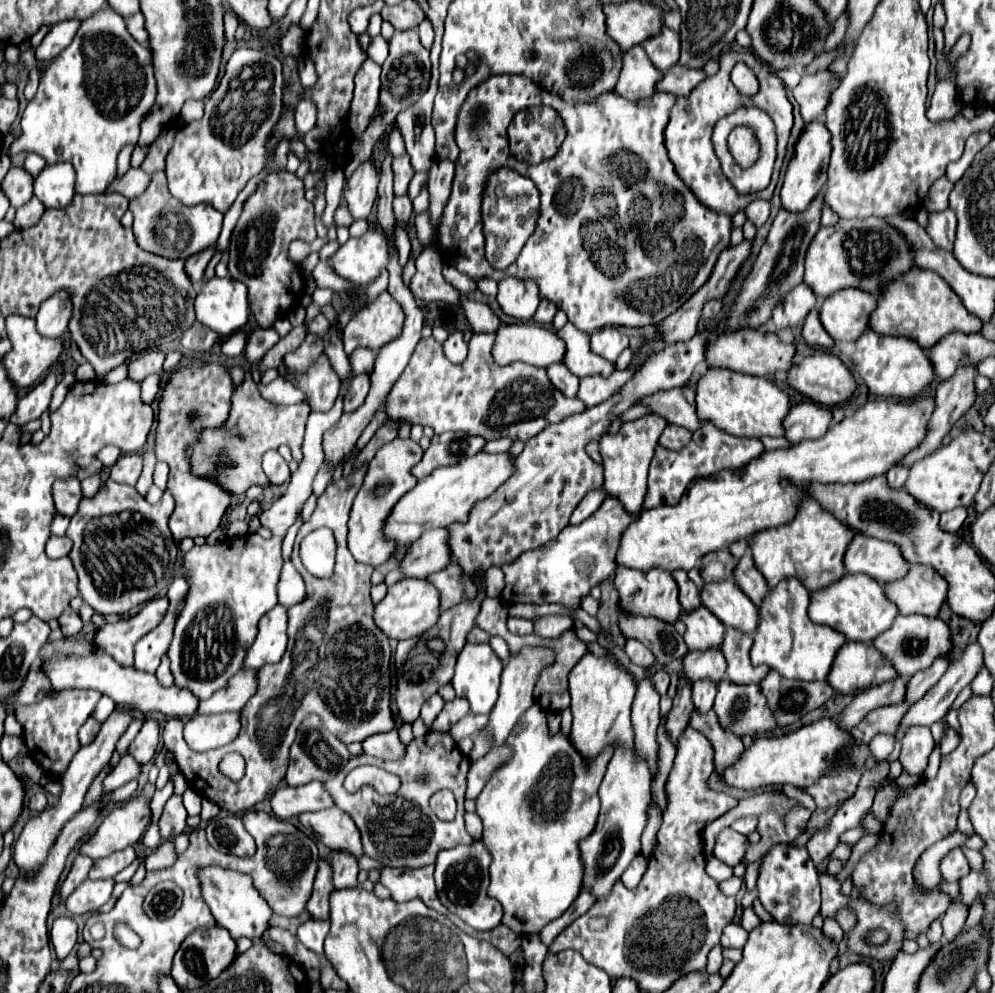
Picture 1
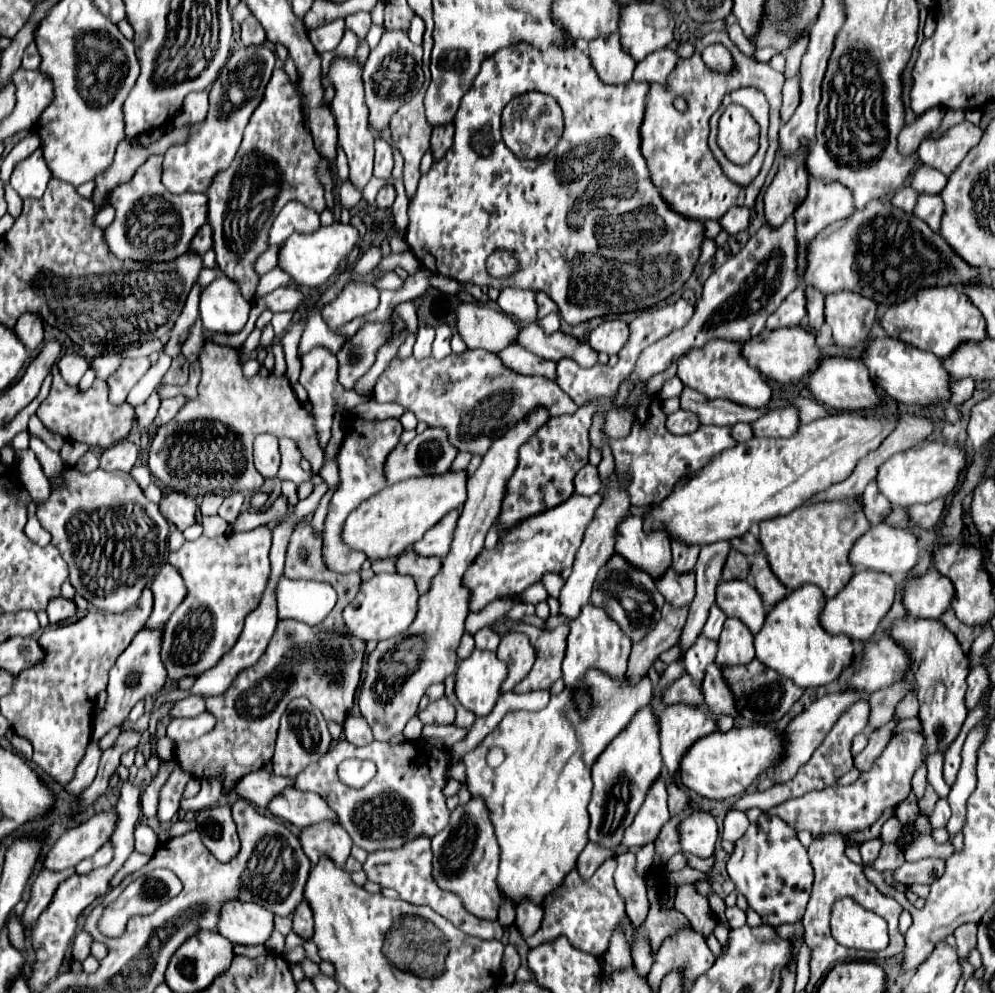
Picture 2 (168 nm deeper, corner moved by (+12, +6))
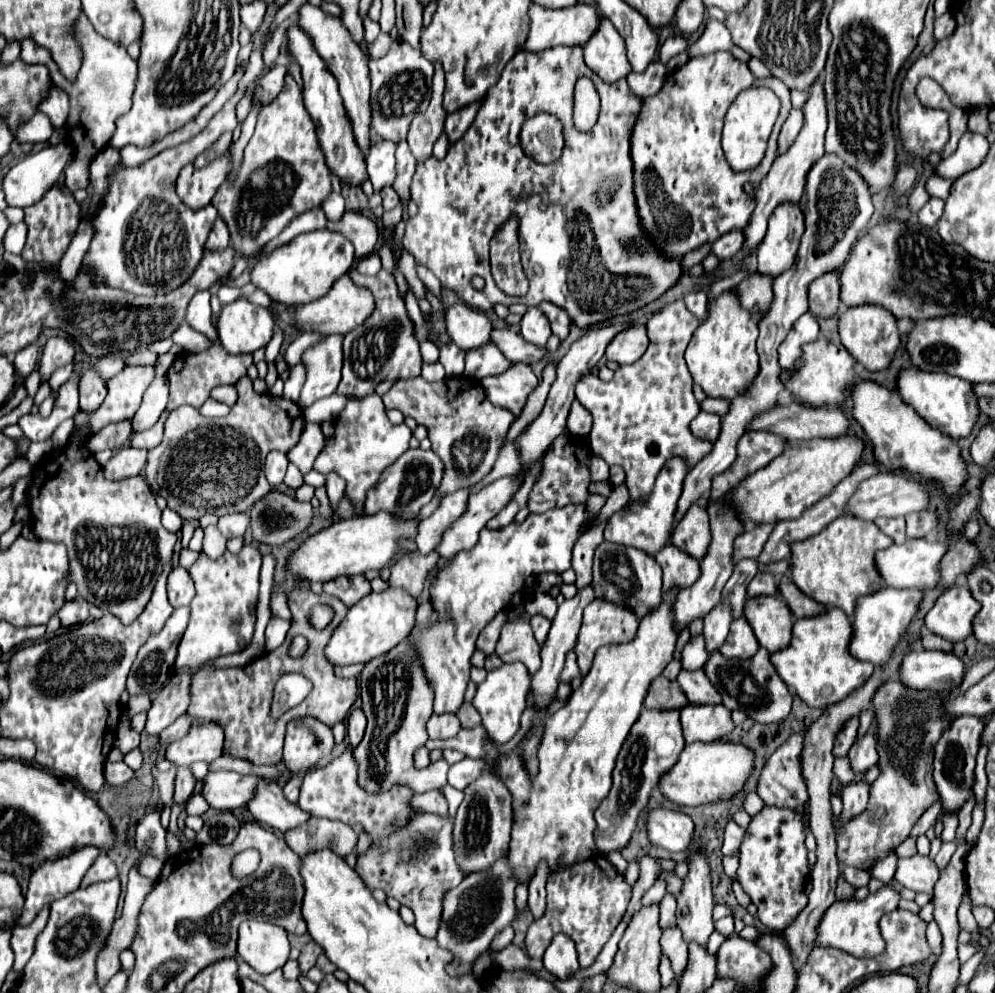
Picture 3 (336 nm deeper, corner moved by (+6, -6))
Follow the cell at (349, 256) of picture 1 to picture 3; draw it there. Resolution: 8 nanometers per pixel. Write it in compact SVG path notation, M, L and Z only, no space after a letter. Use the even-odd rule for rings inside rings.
M319 229L295 237L289 245L265 255L253 269L251 281L265 291L273 301L285 305L305 305L327 295L333 283L345 275L353 265L353 245L337 231Z

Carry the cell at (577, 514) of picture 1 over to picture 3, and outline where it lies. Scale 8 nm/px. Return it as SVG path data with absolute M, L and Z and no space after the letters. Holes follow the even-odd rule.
M591 457L591 481L599 483L599 481L607 481L609 479L609 465L603 463L603 459L599 457Z

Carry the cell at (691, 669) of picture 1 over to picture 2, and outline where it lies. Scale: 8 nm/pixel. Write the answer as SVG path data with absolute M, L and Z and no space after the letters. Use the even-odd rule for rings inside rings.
M713 605L711 611L709 611L709 619L707 619L705 627L703 627L705 635L709 635L709 639L717 639L719 633L721 633L721 627L725 623L725 619L727 619L725 611L719 605Z

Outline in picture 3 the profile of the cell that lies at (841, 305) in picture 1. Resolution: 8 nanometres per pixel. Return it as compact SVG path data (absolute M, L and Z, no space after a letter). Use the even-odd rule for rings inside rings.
M857 305L843 311L839 315L839 335L843 347L853 355L855 361L865 365L869 371L887 369L899 347L899 331L895 325L895 317L879 305Z

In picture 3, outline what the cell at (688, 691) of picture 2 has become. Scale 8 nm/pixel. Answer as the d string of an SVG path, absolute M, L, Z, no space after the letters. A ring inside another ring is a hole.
M661 675L651 683L645 709L683 709L685 705L689 703L677 681L669 681Z

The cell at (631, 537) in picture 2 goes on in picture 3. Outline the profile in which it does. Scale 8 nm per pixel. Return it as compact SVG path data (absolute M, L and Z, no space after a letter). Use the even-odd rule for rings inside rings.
M669 459L667 465L661 469L657 481L655 481L655 489L649 495L645 505L635 505L629 509L623 509L615 515L611 515L607 529L605 529L605 539L611 543L619 543L625 547L635 547L647 555L657 555L663 547L667 547L667 543L671 541L671 533L673 533L673 523L675 523L675 507L677 507L677 499L681 495L681 487L683 487L683 479L685 479L685 463L681 459Z

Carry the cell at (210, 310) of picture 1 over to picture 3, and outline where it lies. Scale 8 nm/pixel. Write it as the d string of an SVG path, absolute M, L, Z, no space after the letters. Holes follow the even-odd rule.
M237 299L221 309L217 335L229 353L253 353L273 337L273 319L265 307Z

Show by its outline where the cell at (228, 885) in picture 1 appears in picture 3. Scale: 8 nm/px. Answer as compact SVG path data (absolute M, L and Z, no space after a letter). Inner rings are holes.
M245 921L239 927L237 955L257 973L271 973L283 967L289 957L287 931L263 921Z

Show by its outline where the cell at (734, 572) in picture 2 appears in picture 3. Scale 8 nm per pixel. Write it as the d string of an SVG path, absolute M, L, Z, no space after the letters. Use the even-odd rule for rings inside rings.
M759 571L755 579L747 585L747 597L759 597L759 595L775 595L777 593L777 579L765 571Z

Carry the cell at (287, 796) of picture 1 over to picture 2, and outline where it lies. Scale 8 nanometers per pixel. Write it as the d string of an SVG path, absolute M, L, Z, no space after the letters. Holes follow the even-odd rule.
M257 769L257 771L251 771L247 775L243 775L233 791L255 803L257 807L267 807L269 805L269 799L273 799L273 795L279 795L285 787L291 787L293 785L293 779L285 779L285 777L277 777L273 773L269 773L267 769Z

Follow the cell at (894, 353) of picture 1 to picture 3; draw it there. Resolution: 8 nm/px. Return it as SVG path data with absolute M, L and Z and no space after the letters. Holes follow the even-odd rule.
M907 367L897 373L897 391L915 409L917 415L921 415L931 427L939 429L943 435L949 435L953 439L967 437L977 421L979 409L977 409L977 397L973 395L973 387L969 381L951 377L947 373L927 373L917 367ZM971 405L971 411L969 411Z

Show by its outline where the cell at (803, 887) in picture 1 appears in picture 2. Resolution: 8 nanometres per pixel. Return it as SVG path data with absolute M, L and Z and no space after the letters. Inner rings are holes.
M761 813L747 831L735 841L735 849L727 861L727 873L735 889L747 897L765 925L797 923L805 913L809 901L809 887L813 885L813 867L809 867L807 849L799 843L797 831L777 815Z

